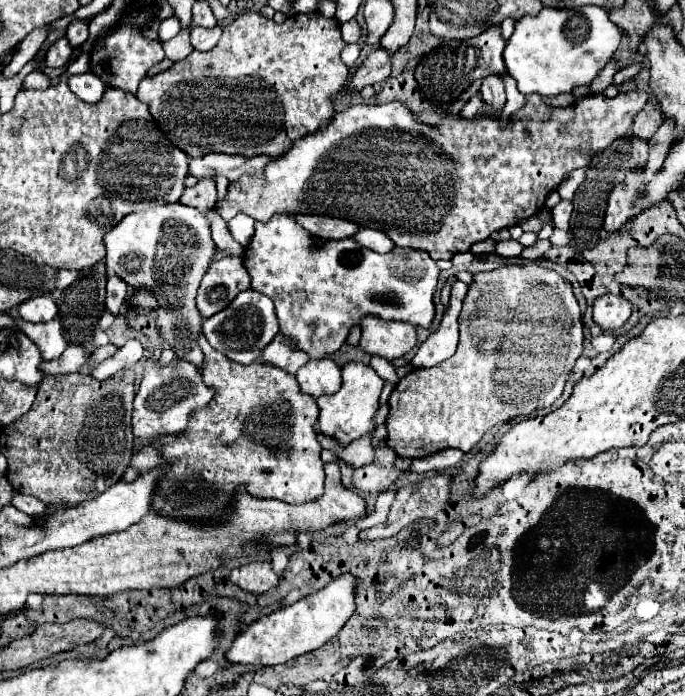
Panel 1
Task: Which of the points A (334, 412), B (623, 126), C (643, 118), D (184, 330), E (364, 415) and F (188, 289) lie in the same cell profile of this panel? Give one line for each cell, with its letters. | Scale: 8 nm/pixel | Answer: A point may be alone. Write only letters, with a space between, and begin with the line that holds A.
A E
B
C
D F

